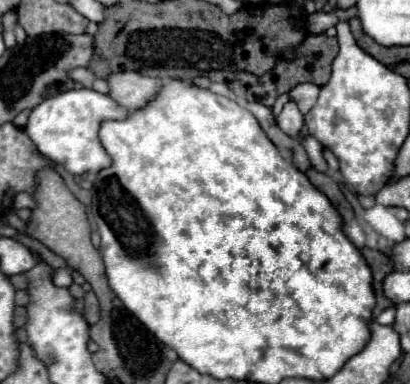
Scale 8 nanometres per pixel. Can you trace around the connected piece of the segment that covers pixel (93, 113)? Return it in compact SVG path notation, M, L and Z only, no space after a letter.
M81 87L63 91L53 99L43 99L37 107L33 107L23 131L29 135L41 155L49 157L53 163L63 165L69 173L97 173L111 165L111 159L99 141L99 125L107 119L125 119L127 115L129 111L113 103L109 95Z

